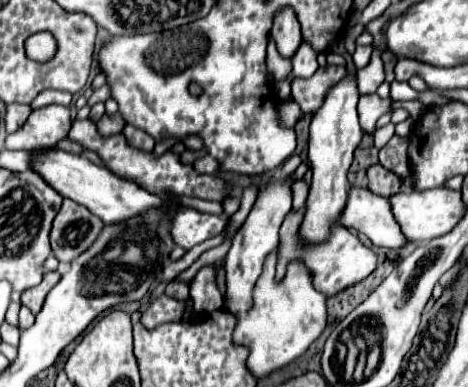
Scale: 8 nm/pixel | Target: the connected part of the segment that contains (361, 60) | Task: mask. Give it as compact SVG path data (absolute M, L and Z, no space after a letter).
M368 45L368 47L358 47L358 49L356 49L356 53L352 55L354 67L356 67L356 69L366 67L366 65L368 65L368 61L370 61L370 53L372 53L372 47L370 47L370 45Z

